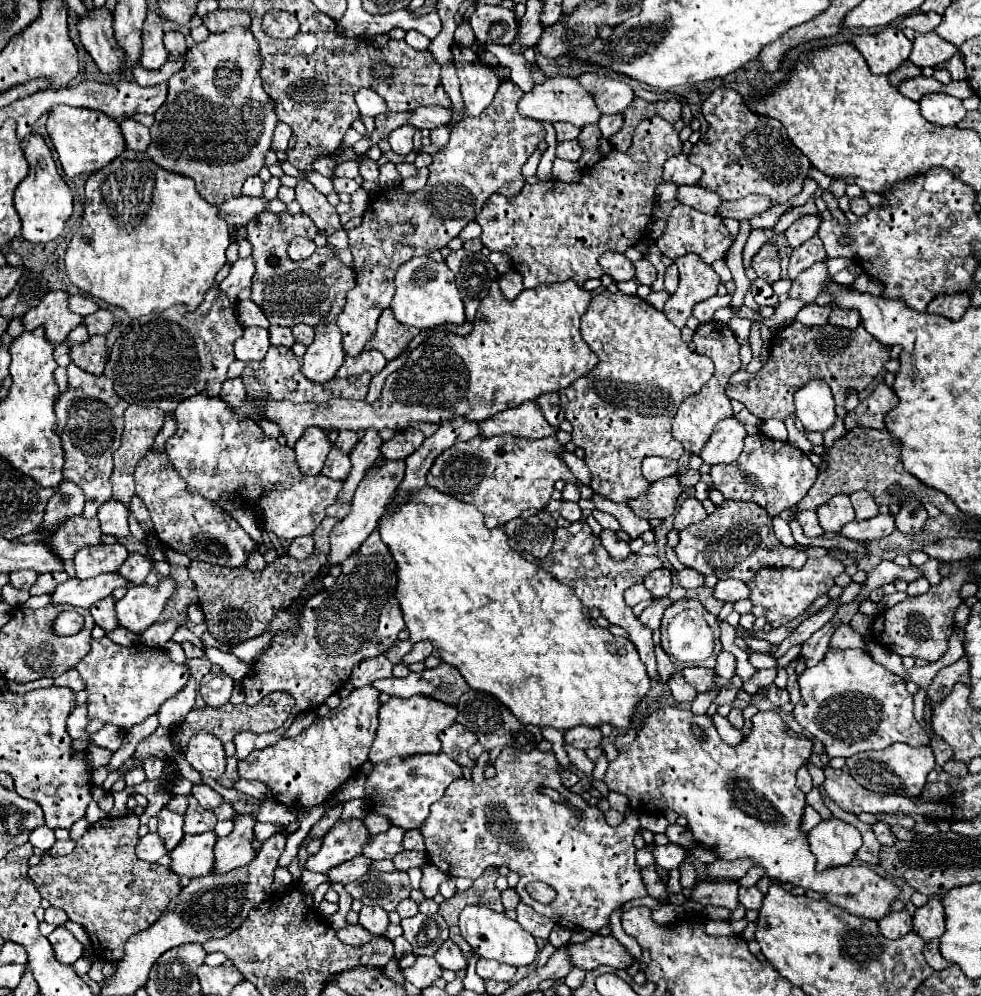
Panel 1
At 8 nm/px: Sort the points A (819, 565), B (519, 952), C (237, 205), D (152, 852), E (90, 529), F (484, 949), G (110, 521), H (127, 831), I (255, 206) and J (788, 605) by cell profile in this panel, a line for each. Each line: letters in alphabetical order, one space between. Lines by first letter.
A J
B F
C I
D
E
G
H

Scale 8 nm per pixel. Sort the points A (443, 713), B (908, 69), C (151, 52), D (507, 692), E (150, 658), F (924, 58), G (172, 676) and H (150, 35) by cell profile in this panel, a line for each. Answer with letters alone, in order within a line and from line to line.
A
B
C H
D
E G
F

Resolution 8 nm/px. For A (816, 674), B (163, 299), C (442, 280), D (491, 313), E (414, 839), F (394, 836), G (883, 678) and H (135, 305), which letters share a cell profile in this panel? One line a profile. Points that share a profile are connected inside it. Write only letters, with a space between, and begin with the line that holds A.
A G
B H
C
D
E
F

